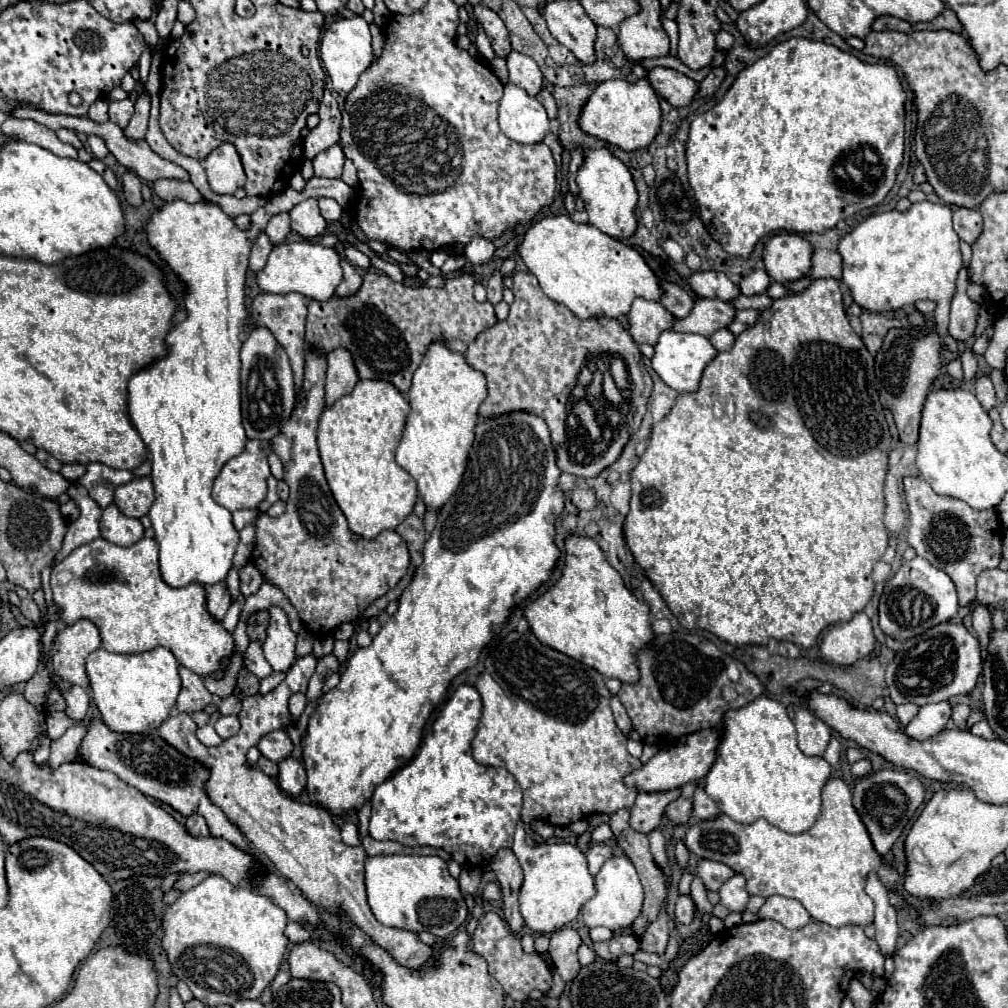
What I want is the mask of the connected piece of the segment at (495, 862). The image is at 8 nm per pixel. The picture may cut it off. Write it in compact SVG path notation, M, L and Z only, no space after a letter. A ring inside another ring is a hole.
M500 849L496 857L490 861L490 869L496 873L496 879L502 889L504 901L504 919L512 933L520 935L524 927L524 919L518 911L518 891L522 887L522 867L512 853L512 849Z

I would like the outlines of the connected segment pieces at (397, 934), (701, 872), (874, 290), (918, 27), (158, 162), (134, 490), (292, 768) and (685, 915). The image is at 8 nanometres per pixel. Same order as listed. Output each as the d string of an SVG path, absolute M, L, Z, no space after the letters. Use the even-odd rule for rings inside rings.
M306 655L300 657L294 667L286 673L286 679L270 693L266 695L252 695L242 701L242 727L238 735L222 741L220 747L204 747L196 739L196 723L190 715L178 713L170 715L158 729L160 737L176 747L182 755L198 761L210 771L208 781L204 783L204 793L208 799L224 811L224 815L240 829L240 833L246 837L246 841L254 847L254 851L262 853L266 859L270 859L272 865L276 865L276 871L286 877L290 883L294 883L308 901L314 905L336 913L342 909L364 933L368 933L376 945L386 949L400 965L408 969L418 969L422 963L426 963L432 957L432 947L424 945L416 933L394 929L378 923L374 919L368 903L366 903L366 887L364 887L364 861L366 853L362 847L350 847L344 845L340 839L340 829L334 823L332 815L326 809L320 809L316 805L300 803L286 793L280 791L280 787L264 775L258 767L252 767L246 763L246 753L252 745L258 743L258 739L274 729L284 729L290 725L292 717L288 711L288 699L294 693L306 693L308 681L316 669L316 657Z
M700 859L698 865L694 867L694 875L702 879L702 883L706 885L708 891L718 891L720 885L722 885L730 875L736 875L736 873L734 873L730 867L726 867L724 863Z
M922 201L908 211L876 213L854 227L838 243L842 257L842 283L850 289L852 299L866 311L888 313L920 299L932 299L937 306L934 324L946 351L956 353L958 345L948 334L950 301L956 293L956 275L962 267L958 235L952 229L950 207L944 203Z
M944 9L934 21L928 23L914 23L912 25L914 31L922 31L922 29L948 29L948 31L962 31L962 25L958 21L958 17L954 15L952 9Z
M22 105L22 107L16 107L12 111L12 117L16 119L32 119L40 125L46 125L48 129L56 131L60 127L64 129L70 129L70 131L78 131L78 133L86 133L86 135L98 135L104 139L108 151L116 157L116 161L120 165L124 165L126 169L130 169L132 173L136 173L140 179L146 179L146 181L156 181L158 177L172 177L172 179L188 179L188 173L174 165L172 161L166 161L162 159L158 153L154 153L150 149L150 145L144 141L144 139L128 139L126 133L112 121L106 121L106 123L94 123L92 119L88 117L74 117L74 115L60 115L60 113L48 113L48 111L42 111L42 109L36 109L36 107L30 107L30 105Z
M136 477L114 491L114 505L126 515L140 519L148 515L154 503L154 487L150 477Z
M286 757L278 763L278 785L290 793L290 795L300 795L306 785L306 773L300 761Z
M680 895L678 901L676 901L676 911L674 911L676 921L688 925L694 919L694 913L696 913L696 905L694 905L692 897L690 895Z

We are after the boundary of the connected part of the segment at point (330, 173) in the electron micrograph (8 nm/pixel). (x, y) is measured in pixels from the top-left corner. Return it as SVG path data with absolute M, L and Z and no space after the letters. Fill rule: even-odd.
M336 143L330 149L318 153L314 157L314 175L316 177L340 177L342 175L342 167L344 167L344 153L342 147Z

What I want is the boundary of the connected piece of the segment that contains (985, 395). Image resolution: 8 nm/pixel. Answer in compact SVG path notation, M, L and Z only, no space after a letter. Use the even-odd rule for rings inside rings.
M980 377L976 381L976 397L982 403L982 407L986 411L990 411L996 405L996 395L994 395L994 385L990 381L990 377Z

